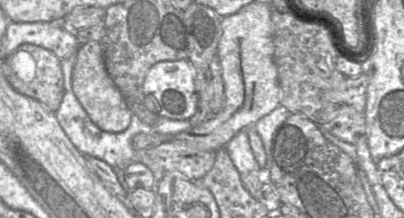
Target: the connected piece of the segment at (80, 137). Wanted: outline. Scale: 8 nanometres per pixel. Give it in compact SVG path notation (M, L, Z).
M76 55L62 59L61 69L63 73L64 96L60 106L54 112L56 119L69 138L71 143L84 155L98 158L108 163L113 168L124 168L126 160L129 157L137 156L139 149L132 144L132 139L139 133L161 133L174 134L179 128L190 128L192 125L189 120L173 120L159 116L153 125L144 123L135 114L132 114L131 122L127 129L118 133L111 133L101 130L89 117L85 109L82 107L72 90L72 72L76 62Z

